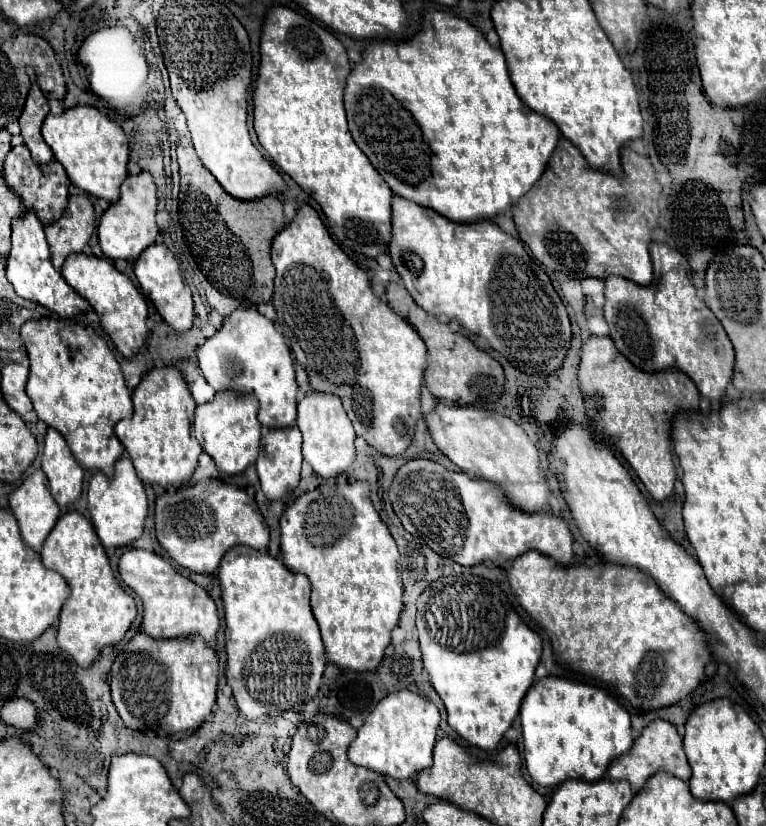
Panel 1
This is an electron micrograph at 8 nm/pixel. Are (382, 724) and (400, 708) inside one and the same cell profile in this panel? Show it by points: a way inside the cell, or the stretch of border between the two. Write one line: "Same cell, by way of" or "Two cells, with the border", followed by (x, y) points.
Same cell, by way of (392, 723)

